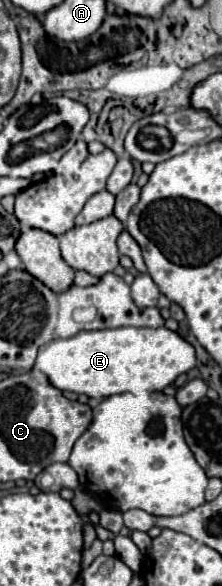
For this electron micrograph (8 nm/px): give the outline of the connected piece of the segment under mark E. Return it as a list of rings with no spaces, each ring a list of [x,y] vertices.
[[[106,327],[102,331],[80,331],[70,339],[54,339],[48,347],[42,347],[36,359],[36,369],[44,371],[52,385],[60,391],[84,393],[88,397],[104,399],[114,393],[138,393],[138,391],[162,391],[172,385],[178,375],[188,373],[196,365],[194,347],[168,327]]]

